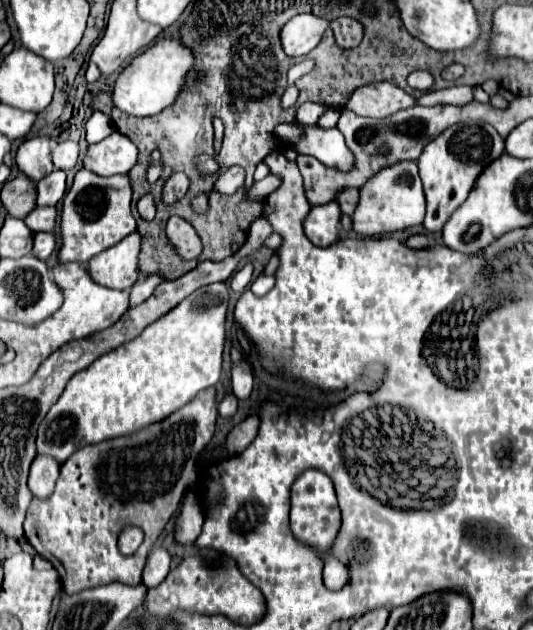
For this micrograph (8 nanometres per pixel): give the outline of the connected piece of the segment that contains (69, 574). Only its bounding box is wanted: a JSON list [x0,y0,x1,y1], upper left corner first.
[24,388,218,596]

